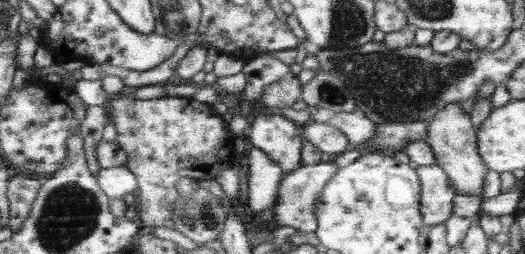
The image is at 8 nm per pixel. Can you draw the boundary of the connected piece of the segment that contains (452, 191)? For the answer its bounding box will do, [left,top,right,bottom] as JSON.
[418,163,458,225]

